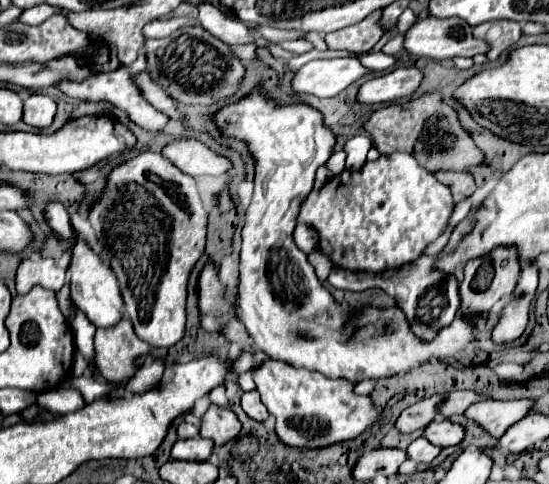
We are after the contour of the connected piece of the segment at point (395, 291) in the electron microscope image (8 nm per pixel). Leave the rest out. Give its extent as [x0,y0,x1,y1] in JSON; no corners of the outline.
[327,255,459,341]

